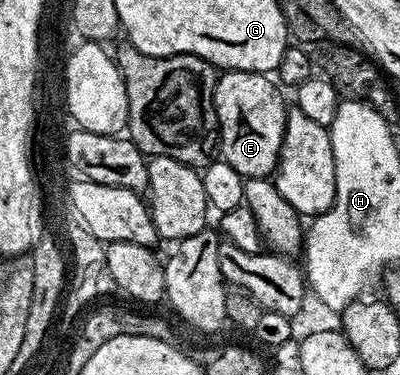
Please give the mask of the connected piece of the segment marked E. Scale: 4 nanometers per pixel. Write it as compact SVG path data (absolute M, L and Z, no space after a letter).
M227 70L216 79L215 113L219 119L217 148L221 159L244 178L262 180L270 177L279 167L289 111L282 91L284 89L270 75L262 72Z

